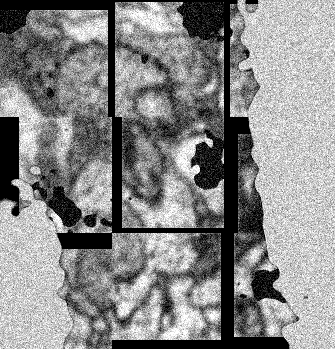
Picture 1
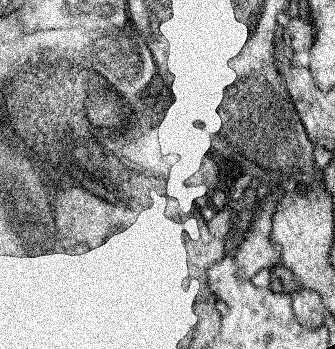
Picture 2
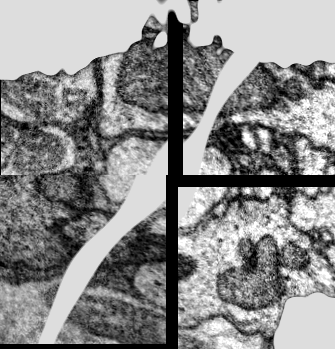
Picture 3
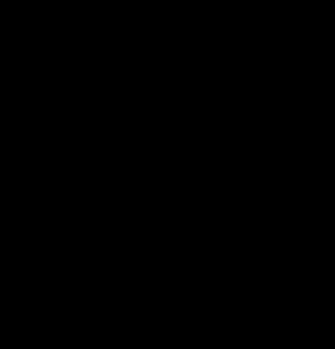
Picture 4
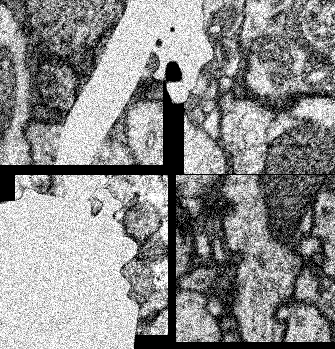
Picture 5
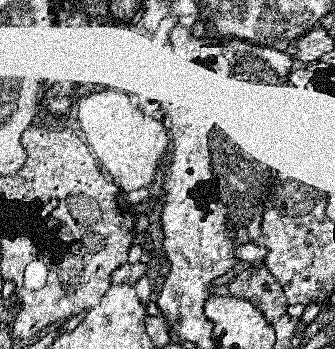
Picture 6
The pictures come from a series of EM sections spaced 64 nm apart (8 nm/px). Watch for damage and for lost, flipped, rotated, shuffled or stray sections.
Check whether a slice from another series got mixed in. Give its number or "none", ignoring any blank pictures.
none

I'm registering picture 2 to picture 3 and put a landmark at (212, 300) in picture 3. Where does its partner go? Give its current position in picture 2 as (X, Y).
(97, 236)

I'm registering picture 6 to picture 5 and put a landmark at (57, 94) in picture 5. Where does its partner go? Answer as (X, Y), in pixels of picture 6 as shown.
(58, 103)

